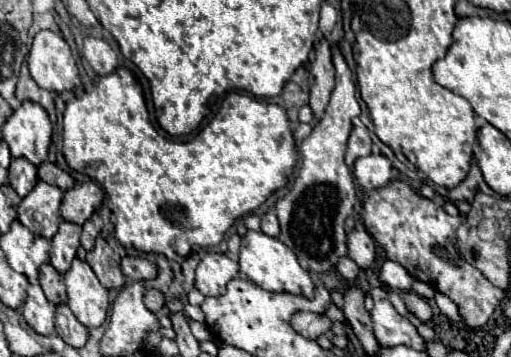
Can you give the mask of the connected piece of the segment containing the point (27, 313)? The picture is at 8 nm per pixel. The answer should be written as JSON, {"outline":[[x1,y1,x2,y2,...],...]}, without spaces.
{"outline":[[29,284,27,300,21,308,25,322,37,334,53,334,55,332,55,306,47,302,39,284]]}

